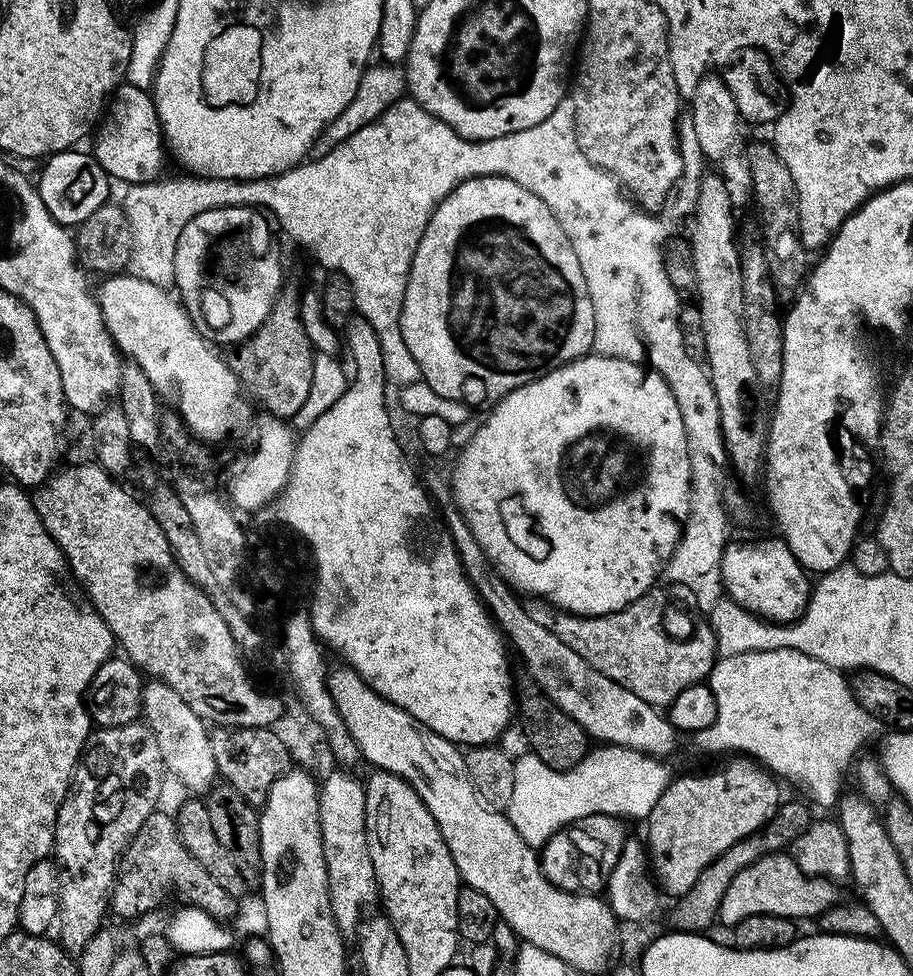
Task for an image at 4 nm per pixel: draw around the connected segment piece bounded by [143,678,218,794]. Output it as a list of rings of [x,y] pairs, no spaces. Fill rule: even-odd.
[[[155,678],[143,685],[143,707],[148,710],[152,708],[152,713],[147,713],[146,721],[157,736],[167,775],[171,779],[173,776],[182,787],[189,788],[189,793],[207,793],[217,783],[218,773],[214,754],[211,753],[209,729],[196,713],[195,707]]]

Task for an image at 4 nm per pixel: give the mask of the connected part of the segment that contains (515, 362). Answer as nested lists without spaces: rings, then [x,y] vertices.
[[[476,176],[457,186],[434,210],[412,259],[400,325],[402,338],[406,338],[406,348],[410,350],[410,354],[414,354],[414,362],[418,362],[422,380],[442,397],[457,400],[472,410],[478,410],[483,404],[495,405],[516,388],[569,364],[571,360],[579,360],[581,356],[589,355],[593,351],[596,314],[588,283],[578,262],[578,254],[574,254],[562,226],[546,204],[534,194],[530,194],[530,190],[518,186],[505,176]]]

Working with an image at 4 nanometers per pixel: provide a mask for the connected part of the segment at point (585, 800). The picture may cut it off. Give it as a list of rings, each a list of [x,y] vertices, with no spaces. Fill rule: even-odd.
[[[604,744],[603,746],[596,746],[591,749],[590,754],[582,757],[580,764],[576,764],[572,769],[562,770],[551,769],[546,762],[542,762],[533,754],[527,756],[516,756],[514,760],[514,790],[510,793],[510,802],[506,809],[508,821],[514,826],[514,830],[518,830],[518,834],[531,847],[537,850],[543,849],[544,845],[552,839],[556,832],[561,832],[568,824],[574,823],[576,820],[586,818],[590,814],[606,814],[607,816],[618,816],[621,818],[629,818],[633,816],[634,819],[643,821],[654,810],[654,806],[658,802],[658,798],[668,789],[670,783],[670,775],[668,776],[668,768],[665,761],[660,758],[653,758],[650,755],[645,755],[642,752],[636,752],[634,749],[623,748],[621,745]]]

